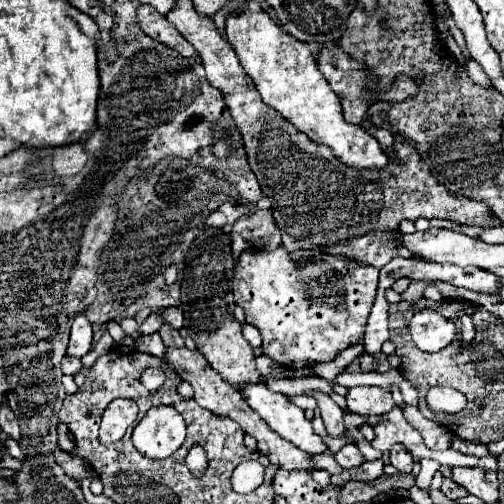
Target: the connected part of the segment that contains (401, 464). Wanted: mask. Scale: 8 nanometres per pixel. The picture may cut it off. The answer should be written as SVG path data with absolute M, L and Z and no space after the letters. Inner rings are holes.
M394 444L394 446L392 446L392 452L390 452L390 464L392 464L396 470L408 472L408 474L410 474L412 468L414 468L412 456L410 456L410 452L404 450L402 444Z

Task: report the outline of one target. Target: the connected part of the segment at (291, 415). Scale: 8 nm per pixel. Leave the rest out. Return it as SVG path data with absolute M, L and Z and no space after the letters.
M264 382L242 388L246 394L246 402L260 418L282 438L290 440L304 452L322 454L328 450L326 442L314 432L312 422L304 418L304 410L294 406L288 396L270 392Z

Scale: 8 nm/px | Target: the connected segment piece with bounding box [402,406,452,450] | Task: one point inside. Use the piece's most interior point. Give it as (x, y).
(437, 436)

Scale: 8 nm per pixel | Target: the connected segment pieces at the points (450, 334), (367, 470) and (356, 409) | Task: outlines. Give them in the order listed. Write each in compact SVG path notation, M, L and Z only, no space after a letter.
M430 308L414 314L408 327L414 344L424 352L442 350L457 333L455 323Z
M380 458L372 460L372 462L364 462L362 466L350 470L350 474L352 474L350 478L358 480L358 482L370 482L370 480L382 476L382 472L384 472L382 468L384 468L384 462Z
M376 386L350 388L346 402L348 402L350 412L360 414L360 416L380 416L394 408L392 394L388 390L376 388Z

